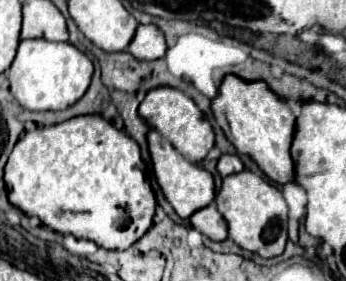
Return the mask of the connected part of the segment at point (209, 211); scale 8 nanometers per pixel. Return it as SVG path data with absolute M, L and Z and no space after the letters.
M210 204L208 208L198 210L190 218L190 224L214 242L224 242L228 238L228 224L226 224L224 216L218 212L218 208L214 204Z

